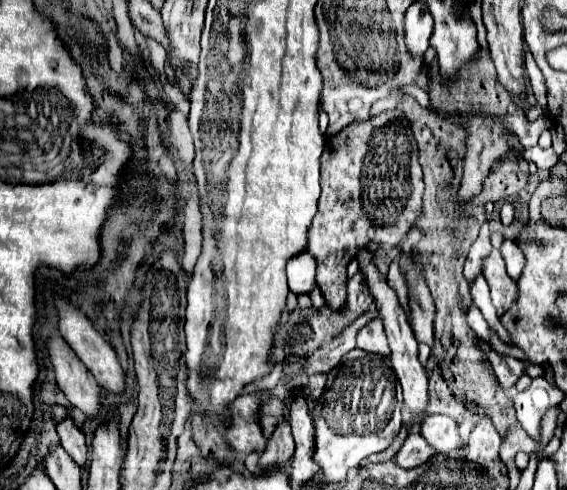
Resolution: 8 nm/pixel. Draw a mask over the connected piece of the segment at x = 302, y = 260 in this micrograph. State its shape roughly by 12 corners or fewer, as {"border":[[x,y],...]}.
{"border":[[307,251],[286,265],[289,290],[311,294],[315,258]]}

